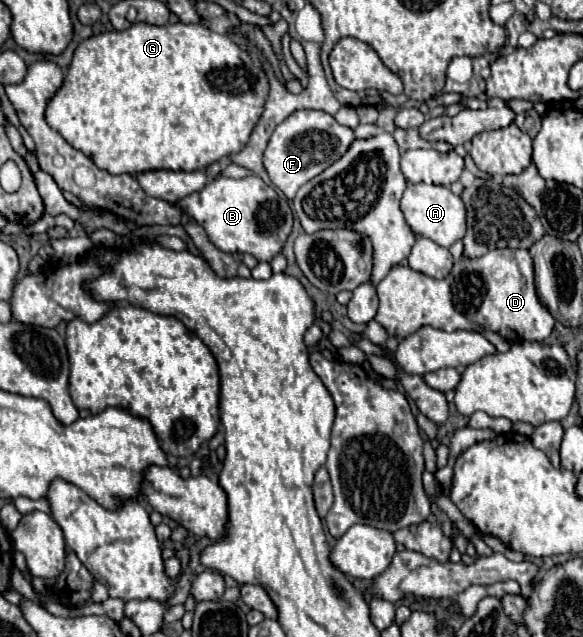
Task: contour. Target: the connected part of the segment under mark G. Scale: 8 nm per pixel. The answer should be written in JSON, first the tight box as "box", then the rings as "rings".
{"box":[46,22,268,174],"rings":[[[146,22],[132,24],[128,30],[112,30],[98,36],[90,36],[88,40],[82,40],[78,48],[74,50],[74,58],[68,66],[64,84],[58,88],[58,92],[50,98],[46,106],[46,122],[50,128],[54,128],[72,148],[84,152],[100,170],[116,174],[140,174],[150,170],[202,170],[210,166],[212,162],[218,162],[224,156],[230,156],[238,152],[250,138],[250,132],[254,130],[254,124],[258,122],[264,100],[268,96],[268,80],[264,70],[256,70],[250,56],[240,50],[230,36],[216,34],[206,26],[200,24],[166,24],[166,26],[150,26]]]}

